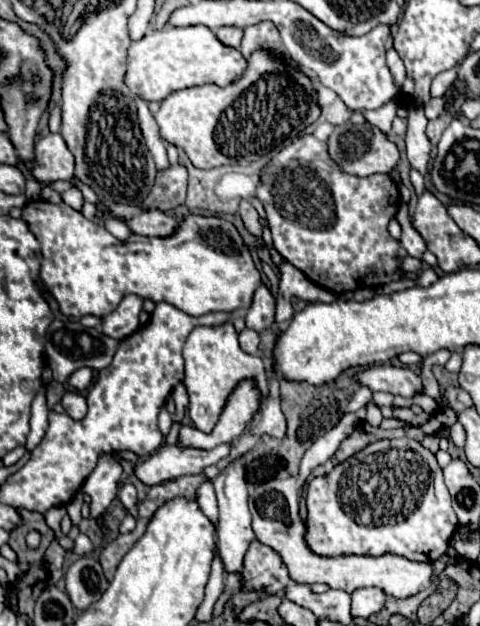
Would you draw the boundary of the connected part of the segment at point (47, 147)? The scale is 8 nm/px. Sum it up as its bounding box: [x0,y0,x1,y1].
[32,134,74,184]

